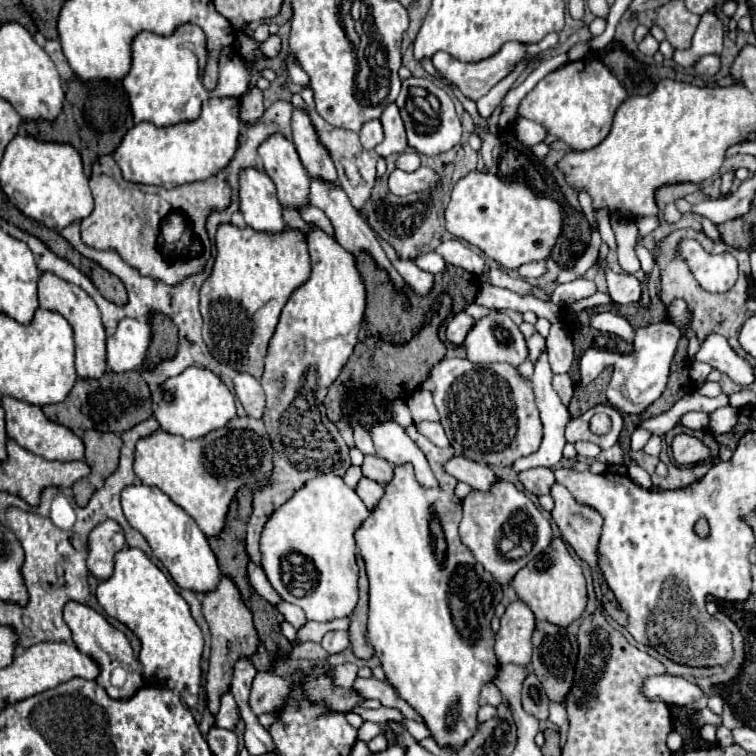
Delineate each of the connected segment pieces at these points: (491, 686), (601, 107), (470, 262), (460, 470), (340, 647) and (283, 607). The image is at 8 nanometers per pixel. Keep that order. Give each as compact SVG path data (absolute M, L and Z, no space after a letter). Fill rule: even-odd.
M487 683L487 685L481 689L481 697L479 697L479 703L481 703L481 705L487 705L487 703L489 703L489 705L495 705L495 707L497 707L497 705L501 703L501 699L503 699L503 697L501 697L501 691L497 689L495 683Z
M581 59L581 61L569 61L565 67L549 73L547 77L543 77L521 101L519 105L519 115L533 119L541 125L547 127L547 131L551 135L555 135L557 139L565 141L571 149L575 151L587 151L593 149L595 145L599 145L611 131L611 123L613 123L613 115L617 111L617 107L627 99L627 91L621 87L621 83L609 73L609 69L599 61L599 59Z
M458 239L442 242L435 249L435 253L439 253L445 259L445 263L463 267L465 271L475 275L483 273L483 257Z
M453 457L443 465L443 469L449 475L453 475L457 481L463 481L477 491L487 491L497 479L495 473L491 471L491 467L475 463L467 457Z
M329 631L329 633L325 633L325 637L321 641L321 647L329 655L343 653L349 647L349 635L347 635L347 631Z
M281 601L281 603L277 605L277 611L279 611L295 629L299 629L299 627L305 623L305 613L301 611L301 607L297 607L297 605L293 605L293 603Z

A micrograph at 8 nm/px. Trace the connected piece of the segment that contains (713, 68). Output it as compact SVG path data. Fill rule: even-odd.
M703 55L695 65L695 71L697 73L707 73L707 75L713 75L719 71L719 57L717 55Z

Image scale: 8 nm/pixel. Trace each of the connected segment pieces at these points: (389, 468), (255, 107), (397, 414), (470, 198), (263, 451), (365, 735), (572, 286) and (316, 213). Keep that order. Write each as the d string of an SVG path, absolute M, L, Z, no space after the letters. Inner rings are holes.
M365 455L361 471L365 477L369 477L381 485L385 485L393 477L393 465L377 455Z
M253 87L241 101L241 117L245 123L255 123L263 115L263 95L257 87Z
M397 397L397 399L389 401L389 405L391 405L391 413L393 413L393 421L395 421L395 423L399 423L401 427L407 427L409 423L413 423L405 399L399 399L399 397Z
M471 171L451 191L445 227L451 235L479 247L499 265L519 269L525 263L549 257L561 235L563 209L555 199L537 195L523 173L503 179L499 173Z
M237 415L223 429L215 429L205 437L191 441L157 429L137 441L133 461L137 479L167 493L197 521L207 537L221 531L225 523L225 511L229 509L237 487L241 487L241 483L251 485L269 477L271 467L271 445L263 421L249 415Z
M363 723L361 729L359 729L359 739L369 743L379 731L381 731L381 725L377 725L377 723Z
M577 279L577 281L571 281L571 283L557 285L557 289L555 289L553 295L551 295L551 301L557 303L557 305L571 305L573 301L583 299L583 297L589 297L589 295L593 295L595 291L597 291L597 289L595 289L595 283L593 283L593 281Z
M301 205L299 207L299 215L301 215L301 219L305 221L305 223L315 223L315 225L319 225L323 231L329 231L329 235L333 235L333 225L329 223L329 219L325 219L325 213L321 211L321 209L317 209L317 207L313 207L313 205Z

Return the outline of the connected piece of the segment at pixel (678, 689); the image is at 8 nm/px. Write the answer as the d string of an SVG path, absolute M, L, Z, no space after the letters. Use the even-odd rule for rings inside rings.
M673 675L649 677L645 681L643 691L647 699L661 699L669 705L687 705L705 695L705 691L699 685L691 683L685 677L673 677Z

